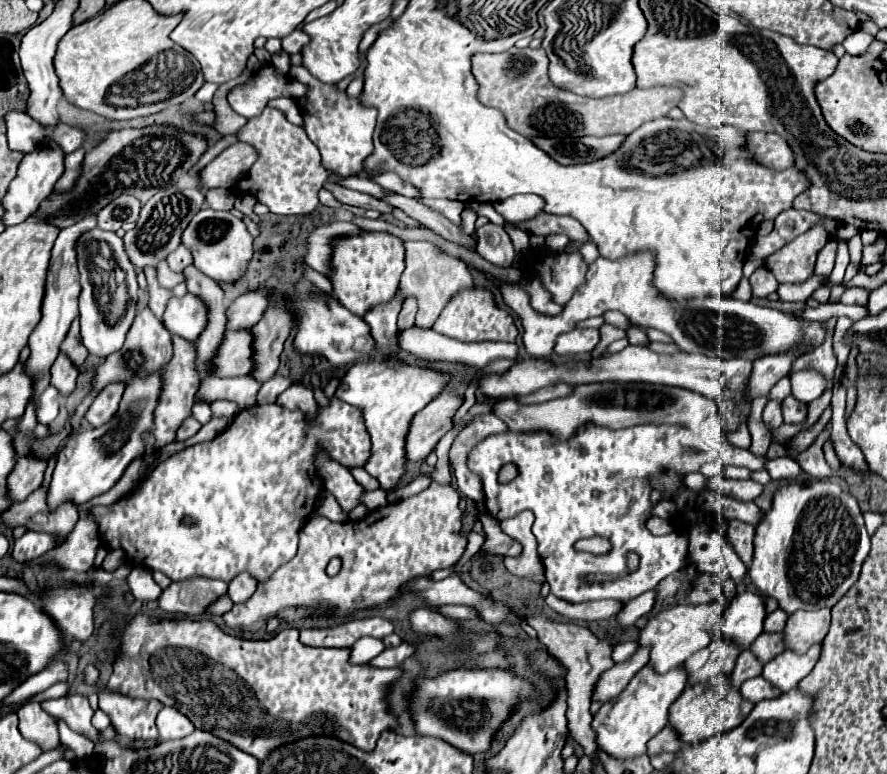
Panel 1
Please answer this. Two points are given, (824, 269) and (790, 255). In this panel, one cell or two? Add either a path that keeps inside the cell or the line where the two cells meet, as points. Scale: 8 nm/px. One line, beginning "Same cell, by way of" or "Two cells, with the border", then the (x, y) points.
Two cells, with the border (815, 274), (815, 266), (816, 261), (818, 259), (818, 253), (820, 253), (820, 251), (827, 245), (830, 235)

